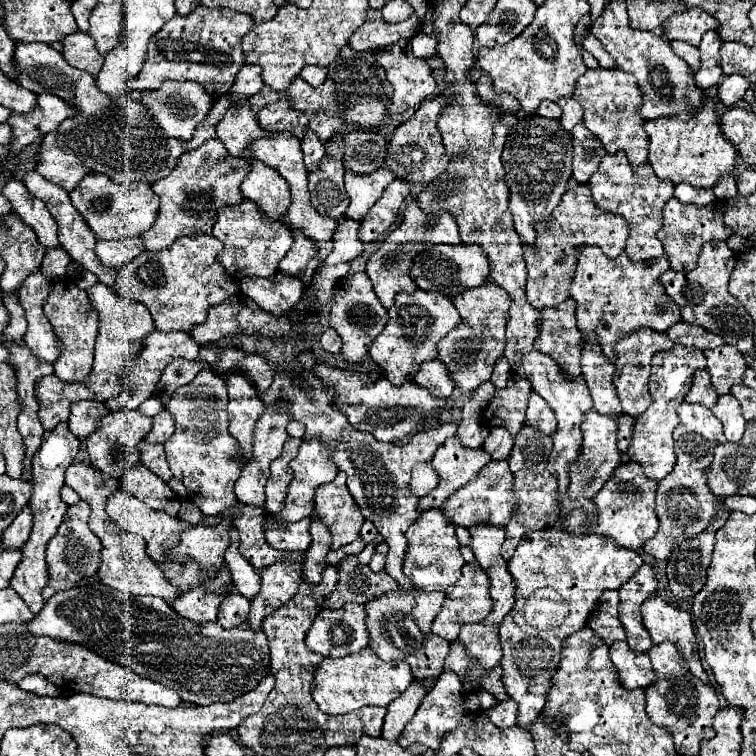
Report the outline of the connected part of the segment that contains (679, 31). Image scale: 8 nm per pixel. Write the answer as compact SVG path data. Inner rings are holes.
M688 8L686 12L674 14L664 22L664 38L666 40L686 40L692 42L694 46L700 44L702 36L708 30L716 30L716 20L704 12L702 8Z

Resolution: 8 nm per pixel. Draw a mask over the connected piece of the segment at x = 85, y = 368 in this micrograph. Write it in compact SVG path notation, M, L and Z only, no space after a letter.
M60 280L54 284L48 302L44 306L46 316L54 328L58 342L62 342L62 352L54 362L54 374L64 382L84 380L92 370L92 356L94 356L94 338L98 334L98 318L96 310L88 300L86 290L80 290L72 280Z

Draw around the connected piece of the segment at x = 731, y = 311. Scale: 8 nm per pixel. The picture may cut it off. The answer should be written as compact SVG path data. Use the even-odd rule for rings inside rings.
M708 242L698 258L698 266L688 272L680 274L674 270L666 270L660 276L660 282L664 284L664 290L668 294L668 300L680 306L680 316L684 322L702 326L704 330L718 334L724 338L726 344L742 346L748 344L748 354L754 350L754 338L752 338L752 320L744 306L736 302L736 298L728 292L728 278L734 268L734 254L726 246L726 242Z

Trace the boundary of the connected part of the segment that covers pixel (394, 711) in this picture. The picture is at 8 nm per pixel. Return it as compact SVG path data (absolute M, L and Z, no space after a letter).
M412 682L408 686L408 690L404 690L404 694L400 694L400 698L396 698L394 702L390 702L388 706L388 714L386 714L386 722L382 726L382 738L384 740L398 740L404 726L412 720L412 716L416 714L422 698L426 696L426 688L420 682Z

